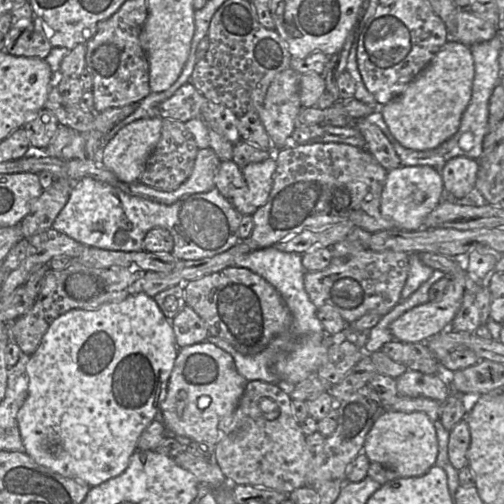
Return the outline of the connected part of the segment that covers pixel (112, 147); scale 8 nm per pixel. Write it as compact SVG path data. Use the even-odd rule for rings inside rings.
M163 119L135 120L120 129L97 156L103 166L125 183L137 182L161 137Z

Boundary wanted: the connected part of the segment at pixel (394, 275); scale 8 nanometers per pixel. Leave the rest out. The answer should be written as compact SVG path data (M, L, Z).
M348 237L330 247L332 259L323 271L306 272L305 290L317 309L331 307L347 324L367 312L384 316L401 301L401 291L409 273L409 254L387 250L375 252L362 246L359 237Z

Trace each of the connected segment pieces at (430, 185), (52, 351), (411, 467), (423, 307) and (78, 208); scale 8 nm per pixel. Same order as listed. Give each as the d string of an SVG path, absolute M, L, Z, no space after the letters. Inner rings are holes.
M401 166L388 171L381 195L381 215L394 222L395 227L404 231L418 231L426 217L443 200L444 186L439 171L431 166Z
M145 293L130 295L119 302L105 303L93 310L72 309L59 316L50 324L26 365L28 395L16 416L24 452L37 464L61 476L81 480L90 487L98 486L122 474L128 467L132 454L137 450L137 442L142 432L159 416L178 351L171 321L165 317L154 298Z
M385 411L375 421L366 435L362 451L370 462L378 462L393 470L398 477L420 477L435 465L438 441L433 421L423 412Z
M450 279L440 300L420 304L391 323L394 339L403 343L426 343L427 339L449 329L464 292L462 281Z
M84 177L74 184L66 205L51 228L87 246L124 252L144 251L146 234L151 229L164 228L174 239L172 254L177 259L200 260L221 254L241 240L239 226L242 216L216 187L207 192L186 195L166 205L129 195L107 183Z

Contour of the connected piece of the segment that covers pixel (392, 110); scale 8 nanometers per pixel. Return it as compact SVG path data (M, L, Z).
M449 40L399 96L380 107L393 136L405 148L417 151L434 149L450 139L458 131L470 101L473 78L470 46Z

